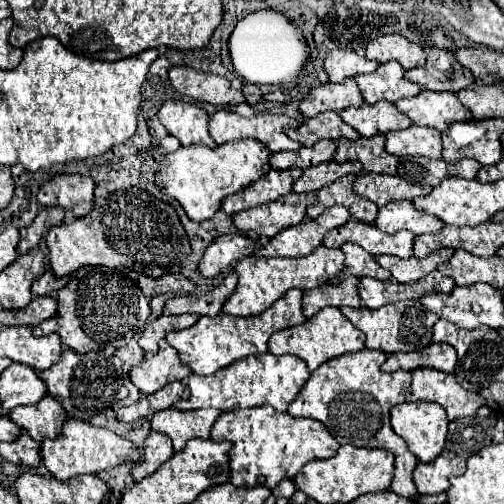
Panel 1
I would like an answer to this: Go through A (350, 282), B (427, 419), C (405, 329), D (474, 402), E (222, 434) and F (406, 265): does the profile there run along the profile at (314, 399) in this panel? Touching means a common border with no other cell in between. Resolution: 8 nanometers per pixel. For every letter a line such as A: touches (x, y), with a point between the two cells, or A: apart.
A: apart
B: touches (398, 434)
C: touches (376, 350)
D: touches (409, 387)
E: touches (319, 422)
F: apart

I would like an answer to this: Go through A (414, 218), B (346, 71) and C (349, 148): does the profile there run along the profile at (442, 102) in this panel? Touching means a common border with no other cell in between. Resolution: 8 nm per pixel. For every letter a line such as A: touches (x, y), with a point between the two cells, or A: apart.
A: apart
B: apart
C: apart

